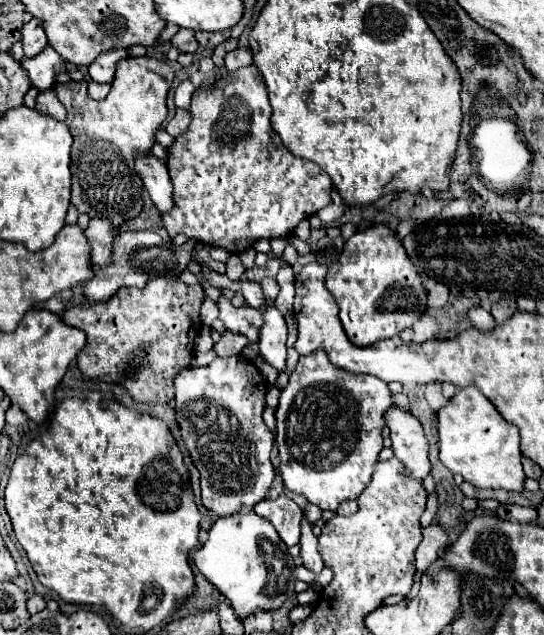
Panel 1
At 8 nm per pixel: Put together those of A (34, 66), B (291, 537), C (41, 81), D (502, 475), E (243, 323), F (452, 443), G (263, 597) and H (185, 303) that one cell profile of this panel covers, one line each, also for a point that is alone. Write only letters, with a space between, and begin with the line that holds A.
A C
B
D F
E
G
H

